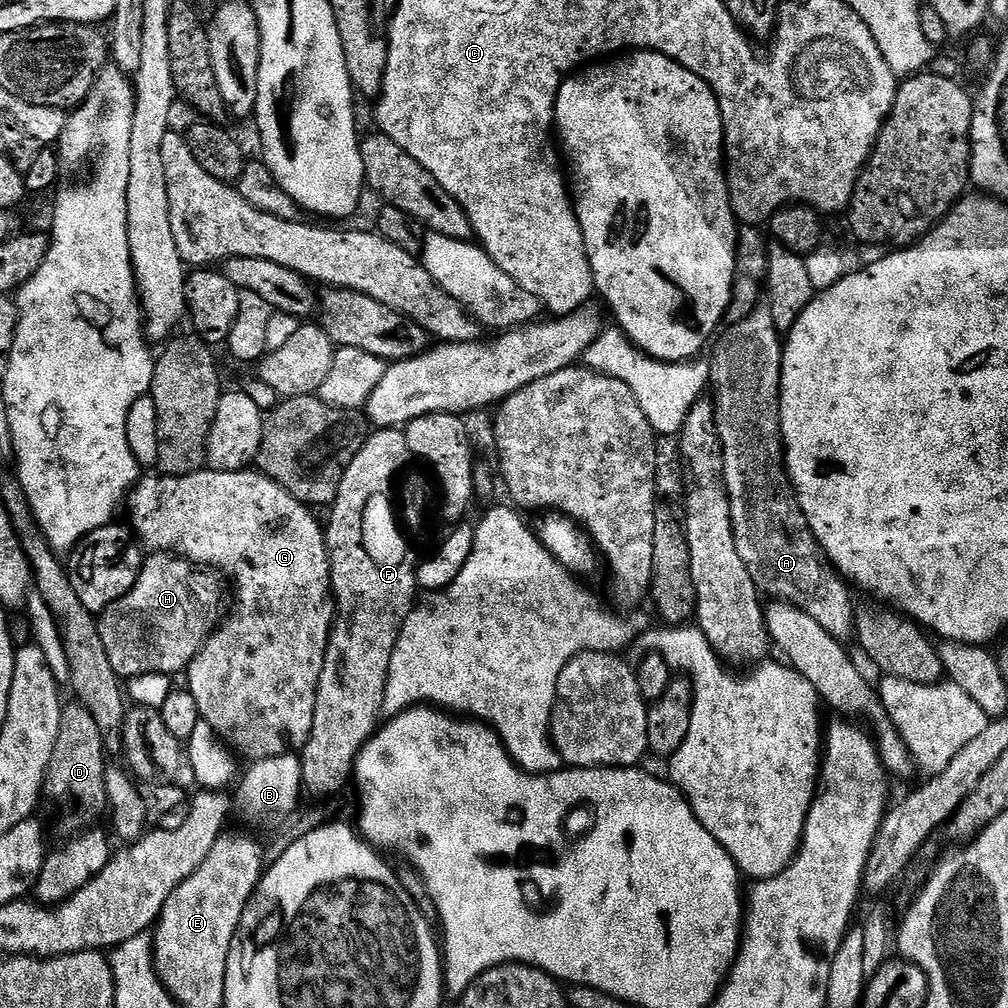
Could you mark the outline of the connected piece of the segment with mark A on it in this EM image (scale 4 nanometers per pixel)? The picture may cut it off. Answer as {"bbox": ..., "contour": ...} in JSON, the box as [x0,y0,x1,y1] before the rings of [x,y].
{"bbox":[708,306,856,641],"contour":[[[767,306],[756,307],[749,316],[742,318],[742,322],[725,327],[715,344],[708,365],[708,382],[722,446],[724,488],[730,502],[734,546],[738,546],[738,554],[746,570],[750,570],[750,578],[754,578],[760,593],[765,597],[772,596],[768,598],[773,601],[793,604],[802,610],[802,614],[814,618],[814,622],[818,622],[826,634],[835,640],[847,641],[847,636],[849,639],[856,627],[856,612],[852,608],[852,596],[848,593],[849,585],[833,568],[820,543],[814,538],[800,503],[796,501],[796,491],[788,481],[788,470],[784,467],[784,439],[780,433],[780,375],[784,349],[781,335],[774,326],[772,312]]]}

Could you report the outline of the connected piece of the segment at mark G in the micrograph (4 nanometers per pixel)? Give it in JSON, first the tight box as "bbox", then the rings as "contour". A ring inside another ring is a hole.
{"bbox":[126,470,336,762],"contour":[[[201,470],[185,476],[166,476],[163,474],[148,474],[136,481],[136,487],[126,497],[128,520],[135,537],[149,553],[171,552],[192,561],[193,565],[203,566],[208,570],[226,575],[232,579],[236,587],[236,609],[227,613],[226,619],[208,637],[202,650],[193,658],[186,669],[188,676],[187,691],[194,694],[194,702],[198,702],[200,719],[213,728],[220,739],[228,745],[233,753],[245,756],[248,762],[275,756],[295,753],[303,749],[310,738],[310,730],[314,726],[314,706],[318,694],[318,682],[322,678],[322,666],[328,649],[328,639],[332,633],[332,621],[336,619],[336,601],[332,599],[332,571],[328,557],[328,542],[325,529],[316,521],[311,507],[303,504],[298,498],[290,495],[282,485],[274,482],[269,476],[259,470],[243,472],[213,472]]]}

